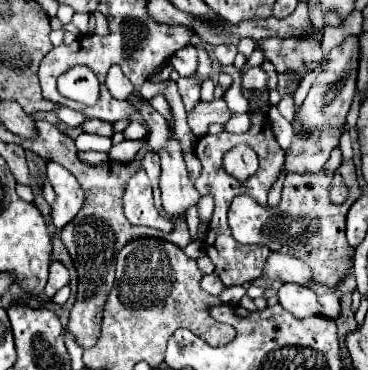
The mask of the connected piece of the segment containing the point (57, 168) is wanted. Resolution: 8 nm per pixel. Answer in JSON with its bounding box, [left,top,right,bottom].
[47,162,83,230]

